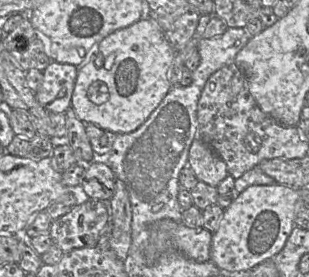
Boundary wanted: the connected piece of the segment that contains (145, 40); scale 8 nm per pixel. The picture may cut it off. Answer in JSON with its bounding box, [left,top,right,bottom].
[71,18,175,134]

